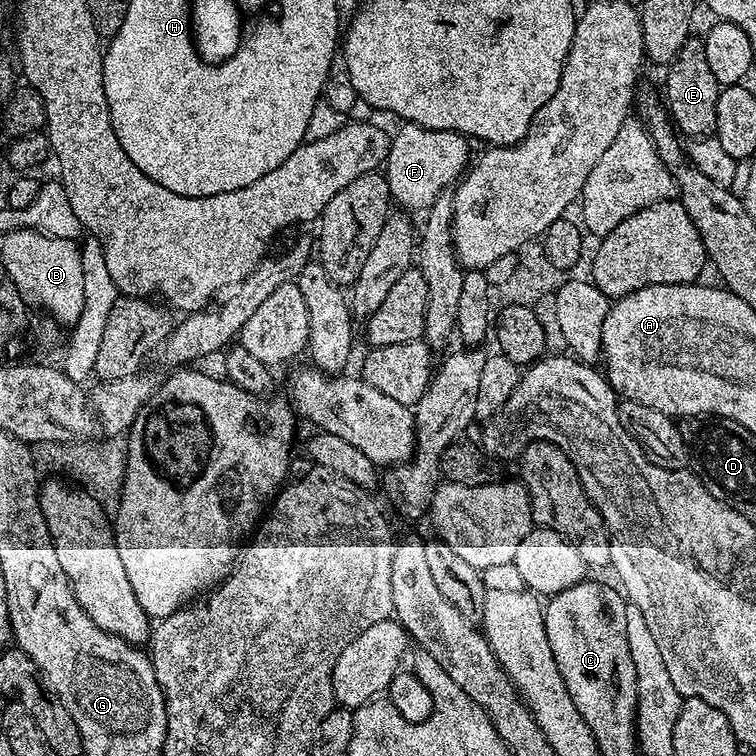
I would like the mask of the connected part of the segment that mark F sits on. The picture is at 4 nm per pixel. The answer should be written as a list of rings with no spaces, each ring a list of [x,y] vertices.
[[[407,122],[399,125],[396,136],[391,137],[388,145],[386,175],[388,190],[393,201],[401,200],[412,208],[427,210],[431,208],[437,196],[449,189],[461,179],[462,173],[469,167],[469,137],[461,132],[433,130]]]

